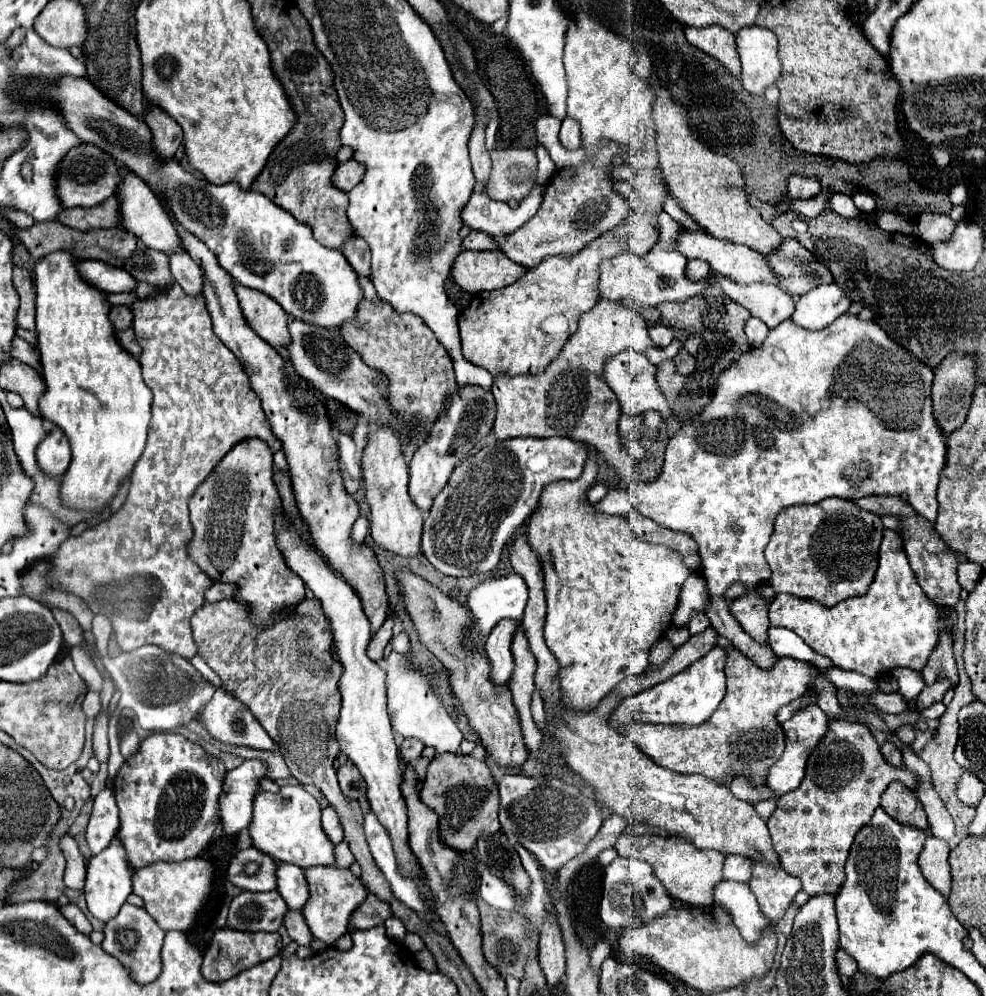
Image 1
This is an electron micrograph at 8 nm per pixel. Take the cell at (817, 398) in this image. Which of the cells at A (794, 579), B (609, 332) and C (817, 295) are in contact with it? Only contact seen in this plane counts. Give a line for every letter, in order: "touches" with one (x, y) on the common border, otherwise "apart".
A: touches (787, 507)
B: touches (630, 484)
C: touches (817, 330)

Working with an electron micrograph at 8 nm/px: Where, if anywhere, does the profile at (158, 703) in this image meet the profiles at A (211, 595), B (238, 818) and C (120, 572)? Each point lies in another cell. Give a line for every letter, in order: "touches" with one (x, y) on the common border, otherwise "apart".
A: apart
B: apart
C: touches (162, 649)

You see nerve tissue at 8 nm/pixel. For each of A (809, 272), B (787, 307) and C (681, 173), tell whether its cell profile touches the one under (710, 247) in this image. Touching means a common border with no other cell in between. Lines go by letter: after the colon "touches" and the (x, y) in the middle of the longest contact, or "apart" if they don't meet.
A: touches (773, 270)
B: touches (740, 282)
C: touches (734, 243)

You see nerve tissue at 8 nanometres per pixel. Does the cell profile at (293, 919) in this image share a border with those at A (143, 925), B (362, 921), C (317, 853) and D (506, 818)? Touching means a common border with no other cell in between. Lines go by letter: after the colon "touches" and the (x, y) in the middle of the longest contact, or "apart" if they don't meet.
A: apart
B: apart
C: apart
D: apart

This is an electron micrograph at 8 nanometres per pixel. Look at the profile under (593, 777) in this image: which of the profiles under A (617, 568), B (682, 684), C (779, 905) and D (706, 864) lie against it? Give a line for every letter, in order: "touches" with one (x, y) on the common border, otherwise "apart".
A: touches (603, 698)
B: touches (608, 718)
C: touches (767, 862)
D: touches (693, 844)

